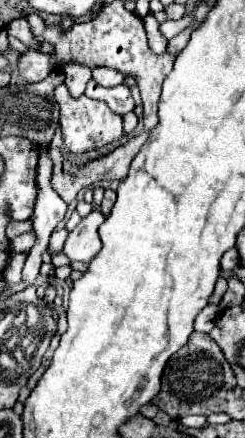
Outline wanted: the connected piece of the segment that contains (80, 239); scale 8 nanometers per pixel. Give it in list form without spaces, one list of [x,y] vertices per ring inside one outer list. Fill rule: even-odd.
[[[93,210],[89,216],[85,216],[73,232],[69,232],[63,254],[71,262],[91,262],[95,254],[101,250],[101,238],[97,234],[97,228],[103,224],[105,216],[99,210]]]

